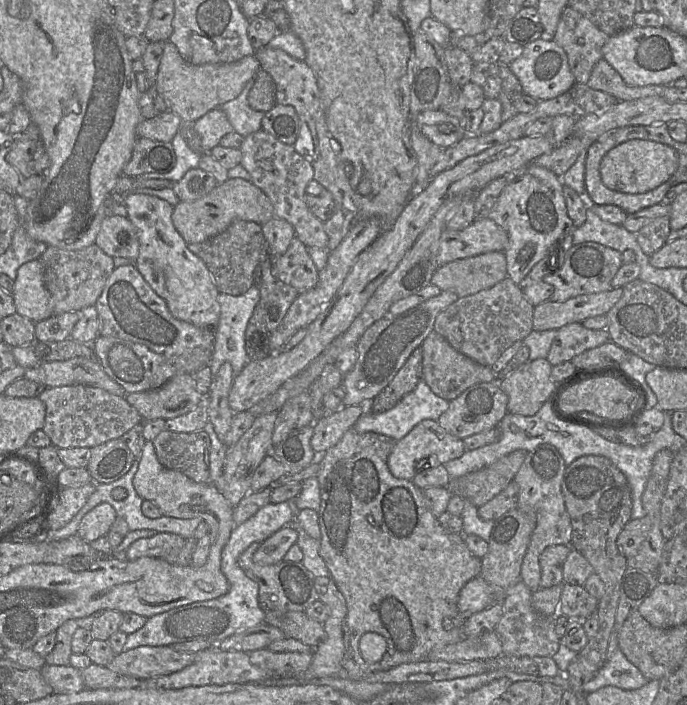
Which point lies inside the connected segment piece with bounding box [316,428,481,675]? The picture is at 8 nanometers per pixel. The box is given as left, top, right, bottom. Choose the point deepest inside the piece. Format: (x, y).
(401, 573)

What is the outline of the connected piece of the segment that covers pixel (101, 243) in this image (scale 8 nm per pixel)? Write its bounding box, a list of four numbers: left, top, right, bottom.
[95,215,140,263]

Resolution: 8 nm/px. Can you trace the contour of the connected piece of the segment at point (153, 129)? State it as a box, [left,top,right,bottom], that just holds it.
[137,110,182,142]

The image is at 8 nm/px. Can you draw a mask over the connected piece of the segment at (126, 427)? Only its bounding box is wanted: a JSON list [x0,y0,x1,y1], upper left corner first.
[39,384,143,448]

